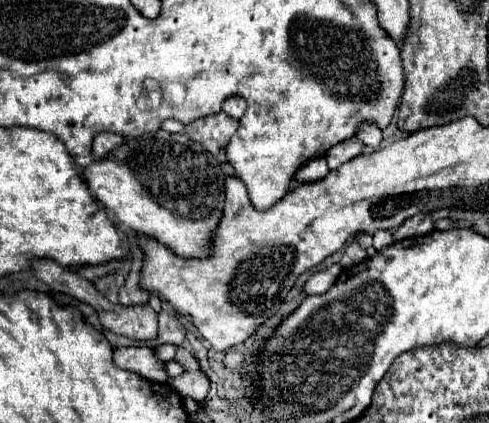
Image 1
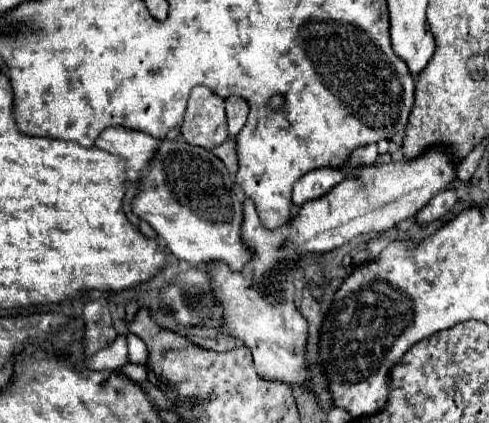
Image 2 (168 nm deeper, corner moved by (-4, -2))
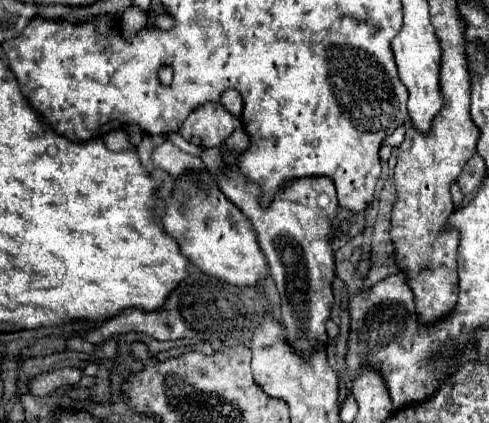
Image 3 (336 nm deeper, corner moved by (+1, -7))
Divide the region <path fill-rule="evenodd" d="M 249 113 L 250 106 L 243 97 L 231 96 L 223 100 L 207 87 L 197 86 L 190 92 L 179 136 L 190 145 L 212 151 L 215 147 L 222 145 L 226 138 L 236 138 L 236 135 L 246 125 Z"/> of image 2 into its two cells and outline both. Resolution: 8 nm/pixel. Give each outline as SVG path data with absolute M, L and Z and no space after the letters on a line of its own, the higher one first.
M205 86L194 88L189 95L179 136L186 143L209 151L222 145L229 138L225 100Z
M231 96L225 99L225 112L227 115L229 138L235 139L236 135L246 125L250 106L243 97Z

